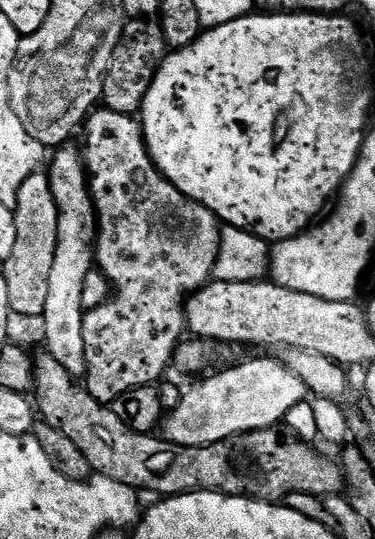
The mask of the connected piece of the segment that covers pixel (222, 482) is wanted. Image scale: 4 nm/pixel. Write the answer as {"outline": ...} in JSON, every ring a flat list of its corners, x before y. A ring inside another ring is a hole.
{"outline":[[39,352,34,357,34,387,36,396,36,413,43,421,47,421,56,431,68,435,80,451,84,451,84,459,88,459,91,470,95,474,116,479,116,483,124,483,139,491,147,489,154,495,177,497,180,493,223,493,229,497,251,497,254,501,271,503,285,502,288,495,303,493,313,497,336,497,343,492,344,478,342,467,337,460,329,461,321,457,311,442,301,441,285,427,273,429,257,429,247,433,237,433,220,443,212,443,204,447,184,447,174,445,154,433,137,433,114,413,110,405,102,405,86,390,75,377,68,375,60,363,50,353]]}

